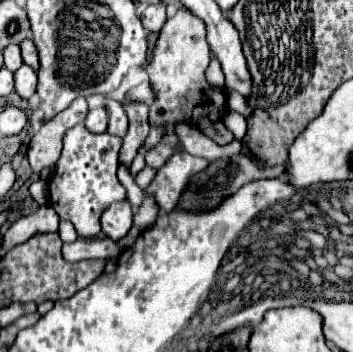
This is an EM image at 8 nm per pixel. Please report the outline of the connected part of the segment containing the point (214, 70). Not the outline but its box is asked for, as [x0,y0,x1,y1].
[207,57,225,87]

